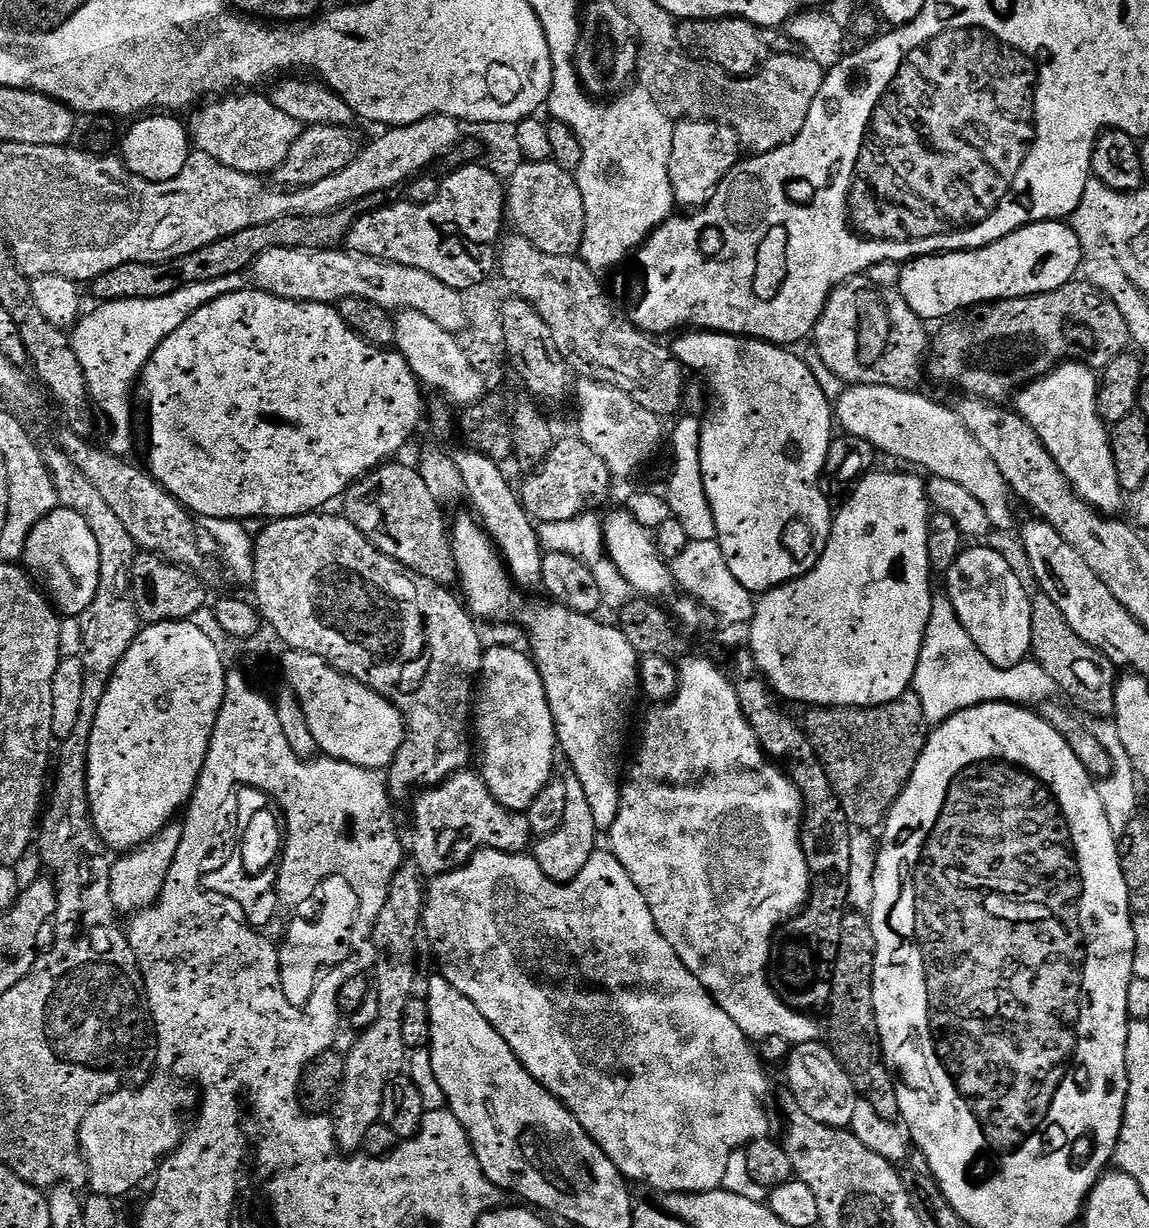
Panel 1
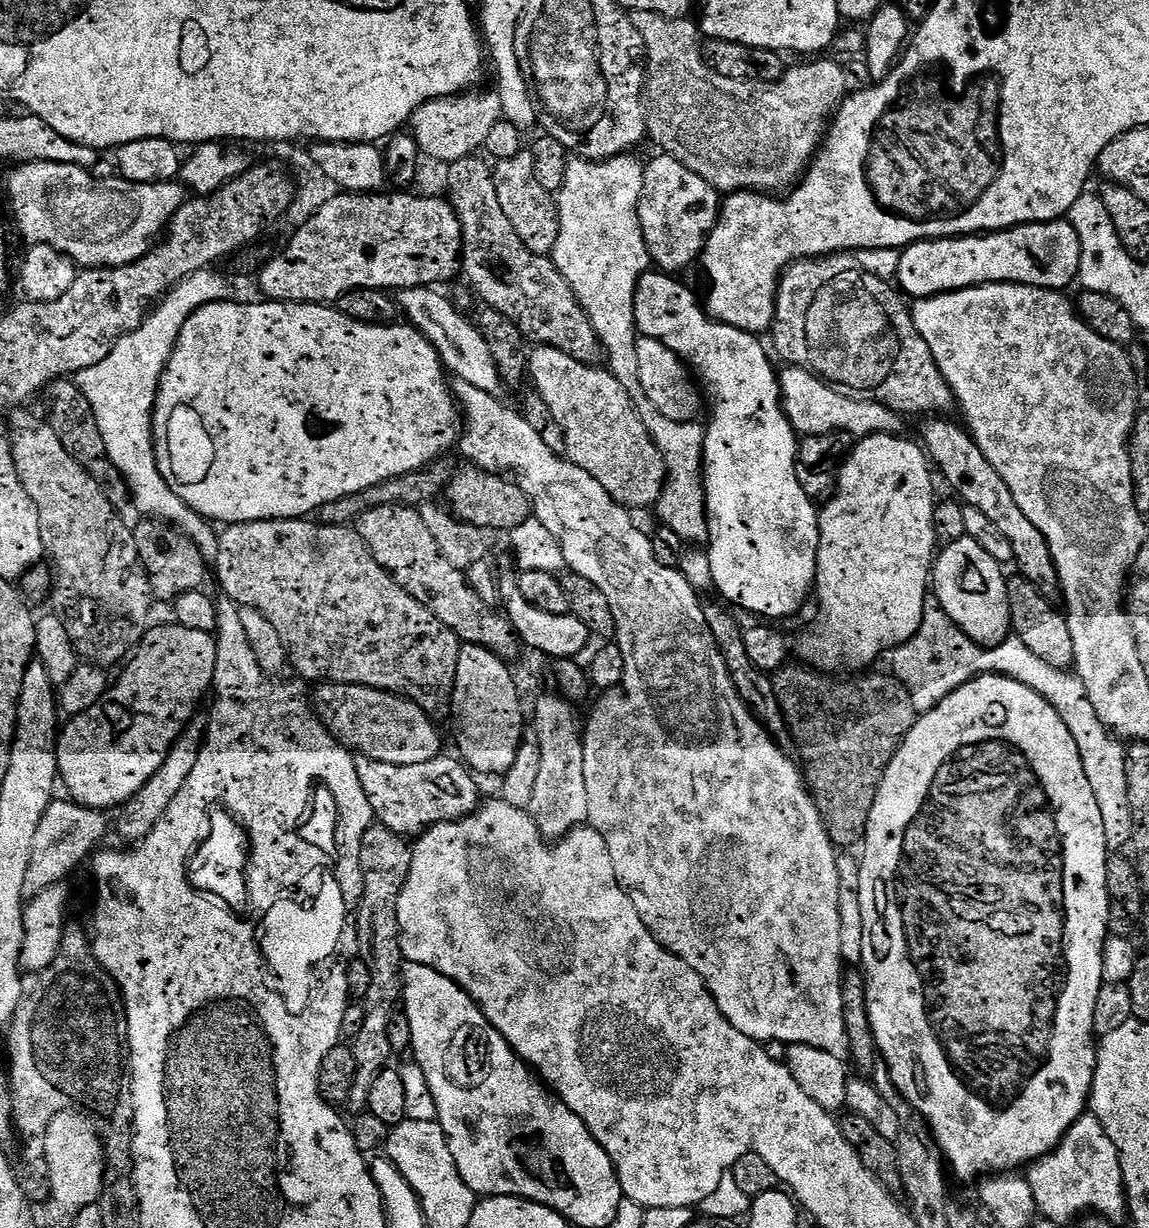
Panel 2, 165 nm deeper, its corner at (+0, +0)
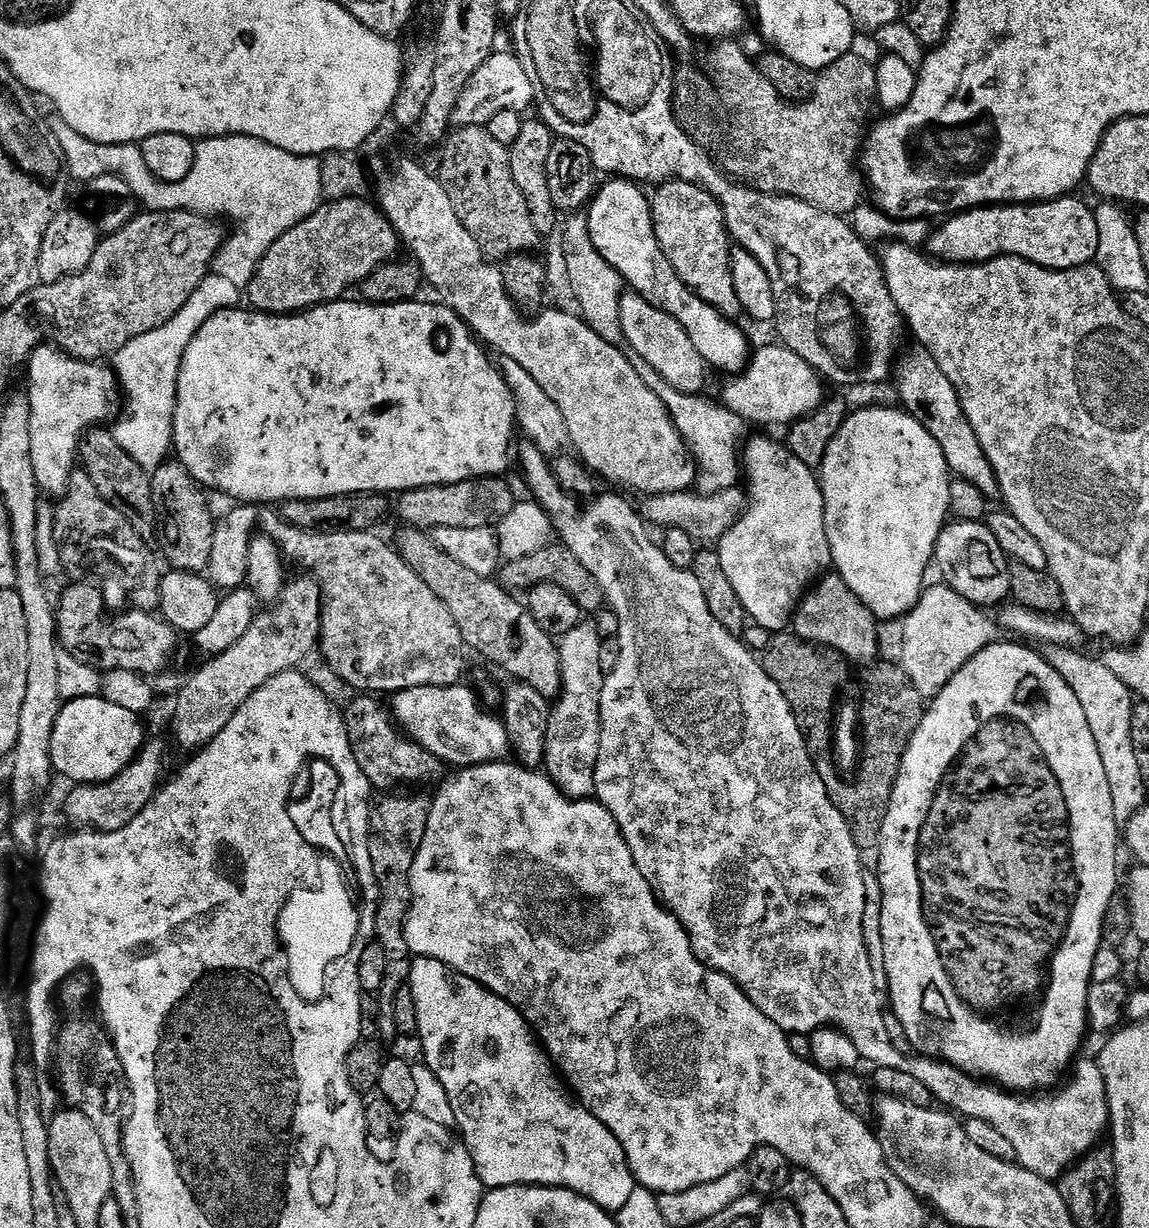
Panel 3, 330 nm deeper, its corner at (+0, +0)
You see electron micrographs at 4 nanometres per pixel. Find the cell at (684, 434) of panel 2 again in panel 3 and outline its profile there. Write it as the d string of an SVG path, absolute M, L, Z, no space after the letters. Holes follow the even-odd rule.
M653 375L652 385L677 422L677 428L698 465L697 489L707 495L733 489L739 483L739 474L740 477L742 474L741 463L740 466L738 464L738 446L748 430L745 421L717 401L710 402L706 396L684 395L674 390L661 375Z

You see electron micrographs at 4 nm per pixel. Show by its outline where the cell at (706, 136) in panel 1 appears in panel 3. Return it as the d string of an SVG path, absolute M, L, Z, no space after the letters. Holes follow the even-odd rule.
M688 182L663 183L658 190L650 200L652 220L660 248L670 266L674 266L678 278L682 278L691 292L701 296L724 316L736 318L741 315L740 298L732 277L734 256L729 253L730 237L720 204L707 191Z

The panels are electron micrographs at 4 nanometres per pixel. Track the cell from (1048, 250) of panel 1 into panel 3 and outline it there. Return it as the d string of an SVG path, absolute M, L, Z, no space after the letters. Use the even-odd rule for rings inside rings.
M1076 198L1046 200L1023 206L985 206L970 208L945 219L944 224L932 236L928 248L937 256L937 261L947 262L952 266L979 266L1000 256L1017 256L1037 264L1043 268L1055 268L1058 272L1066 272L1069 268L1082 268L1096 260L1096 251L1100 242L1098 222L1095 211L1087 208Z

